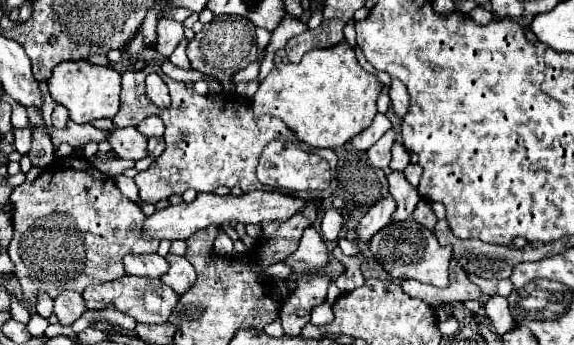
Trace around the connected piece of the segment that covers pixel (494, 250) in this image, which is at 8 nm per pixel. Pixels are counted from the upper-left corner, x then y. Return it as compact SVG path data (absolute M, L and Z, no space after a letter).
M445 219L437 221L435 237L439 239L441 245L451 245L453 247L453 257L461 263L461 267L465 271L477 273L479 277L485 277L485 279L509 279L517 263L533 261L533 243L527 243L523 249L509 249L505 245L491 245L491 243L483 243L479 239L457 239L449 231L449 225L447 225Z

